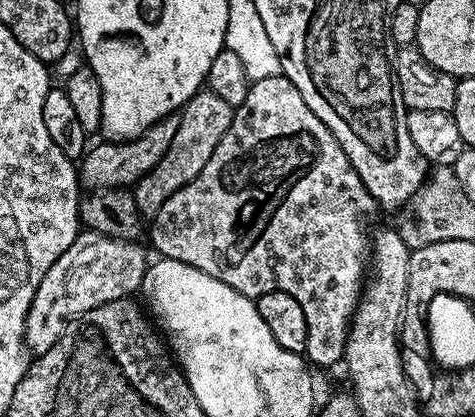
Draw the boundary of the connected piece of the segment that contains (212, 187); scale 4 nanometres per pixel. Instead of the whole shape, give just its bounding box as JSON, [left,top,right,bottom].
[149,75,376,366]

